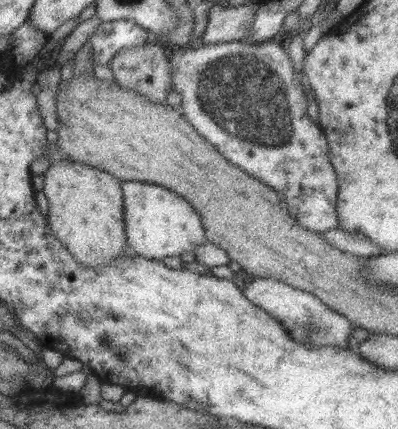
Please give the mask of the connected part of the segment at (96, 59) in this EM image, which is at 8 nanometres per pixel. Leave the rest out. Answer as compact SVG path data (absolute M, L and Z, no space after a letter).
M129 20L102 22L88 39L92 62L109 67L117 52L141 47L146 42L147 33Z

